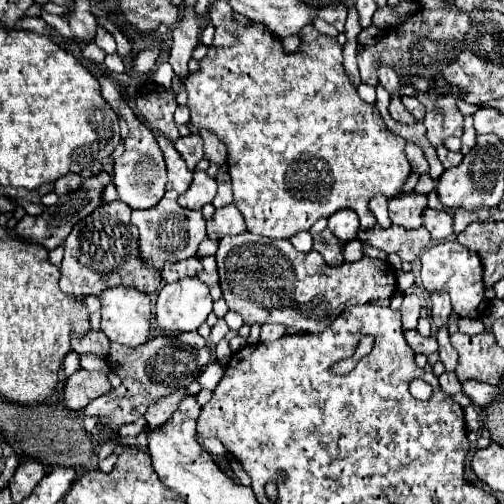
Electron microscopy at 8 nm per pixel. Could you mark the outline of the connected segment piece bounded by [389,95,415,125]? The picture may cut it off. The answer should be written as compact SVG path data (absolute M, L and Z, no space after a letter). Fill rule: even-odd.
M391 95L389 115L391 115L395 121L399 121L399 123L407 123L407 125L413 125L413 123L415 123L413 115L409 115L409 111L401 105L401 97L397 97L397 95Z

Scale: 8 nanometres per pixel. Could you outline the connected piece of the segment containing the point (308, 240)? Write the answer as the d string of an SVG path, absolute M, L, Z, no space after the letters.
M309 231L297 233L290 238L290 242L299 252L307 253L313 248L313 238Z

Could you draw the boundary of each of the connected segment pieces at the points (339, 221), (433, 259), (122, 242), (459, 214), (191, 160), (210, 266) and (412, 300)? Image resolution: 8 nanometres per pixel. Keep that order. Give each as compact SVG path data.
M339 209L329 217L329 229L341 241L353 241L359 231L359 217L351 209Z
M443 241L421 255L421 279L427 291L447 291L451 295L453 311L463 319L477 319L487 307L483 287L483 267L475 251L467 251L457 241Z
M113 201L89 217L79 221L65 239L65 257L61 261L59 287L69 295L99 295L107 287L133 287L137 291L153 293L161 285L161 273L143 263L139 255L139 233L131 223L131 207L123 201Z
M457 209L455 211L455 215L453 215L453 219L455 219L455 225L453 225L453 229L455 229L455 233L461 233L469 223L473 223L473 221L477 221L479 219L479 211L463 211L463 209Z
M191 133L189 137L181 137L175 143L175 149L179 151L179 155L187 161L187 167L193 171L197 161L203 159L203 139L197 133Z
M201 257L203 263L203 271L199 273L199 279L211 289L211 297L213 301L221 299L221 287L219 287L219 275L217 275L217 265L215 265L215 257Z
M405 295L403 299L403 305L401 305L401 315L403 315L403 329L409 331L409 329L415 329L417 327L417 319L419 319L419 309L421 309L421 303L419 303L419 297L417 295Z

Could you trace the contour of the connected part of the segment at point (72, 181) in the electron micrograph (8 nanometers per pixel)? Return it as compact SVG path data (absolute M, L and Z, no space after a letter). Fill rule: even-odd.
M67 173L63 177L59 177L53 185L55 185L55 193L57 195L65 195L65 193L71 193L73 189L79 189L81 187L81 181L83 177L77 175L77 173Z

